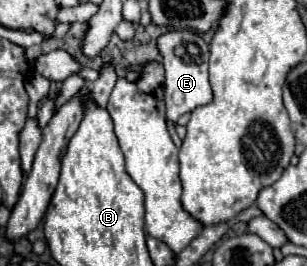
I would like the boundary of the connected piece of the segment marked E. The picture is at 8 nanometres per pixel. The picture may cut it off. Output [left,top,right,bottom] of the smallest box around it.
[157,29,211,123]

